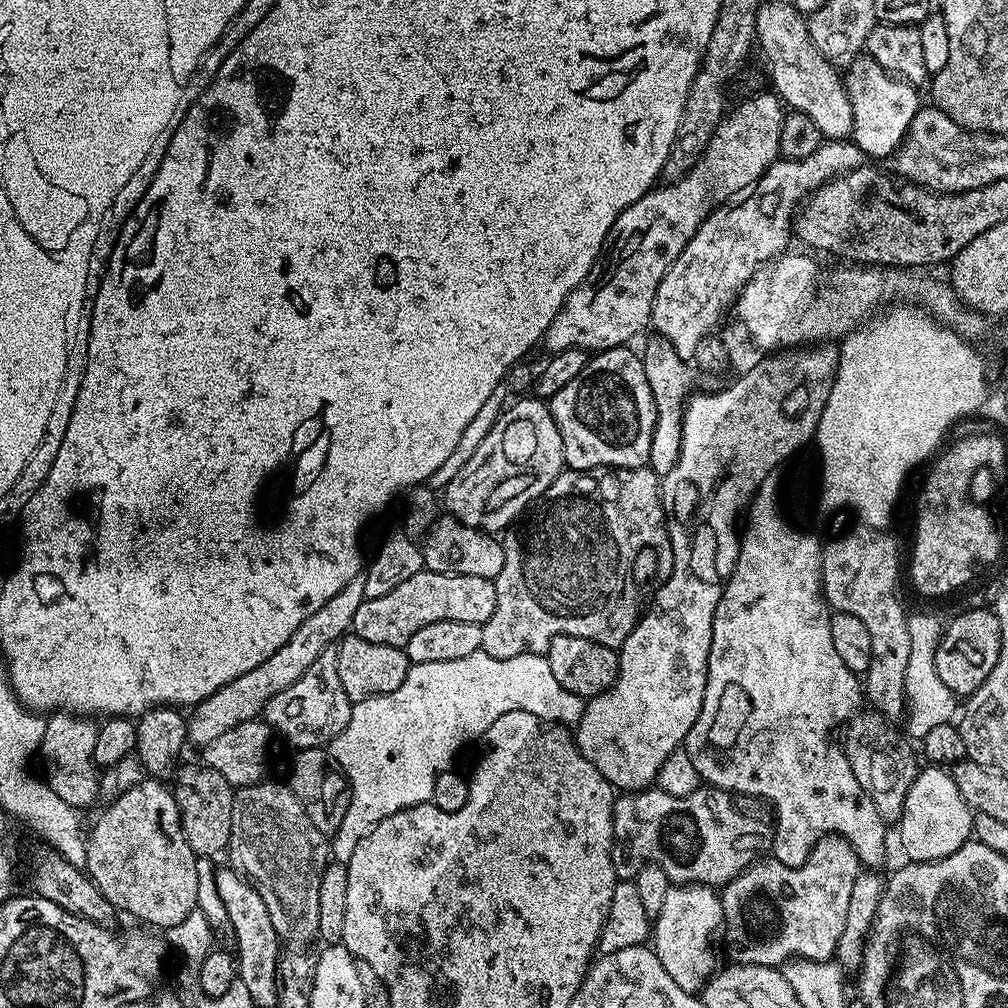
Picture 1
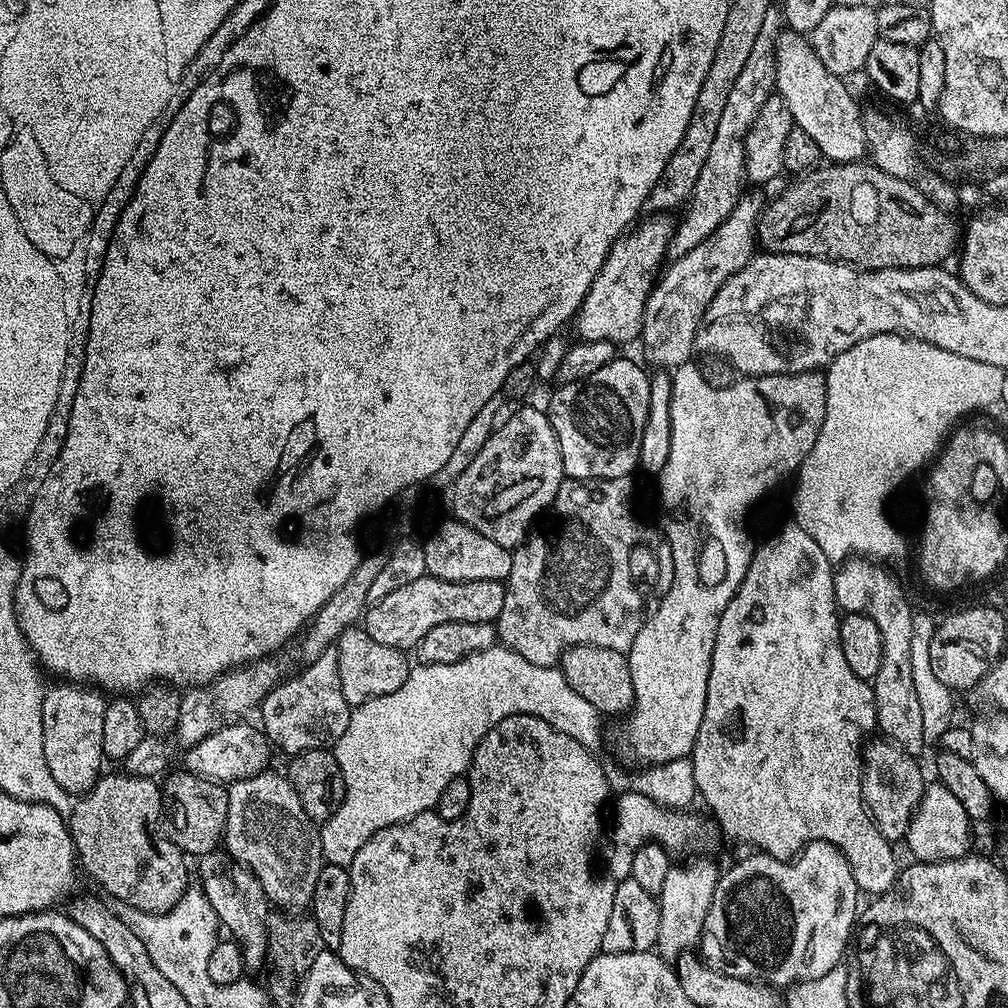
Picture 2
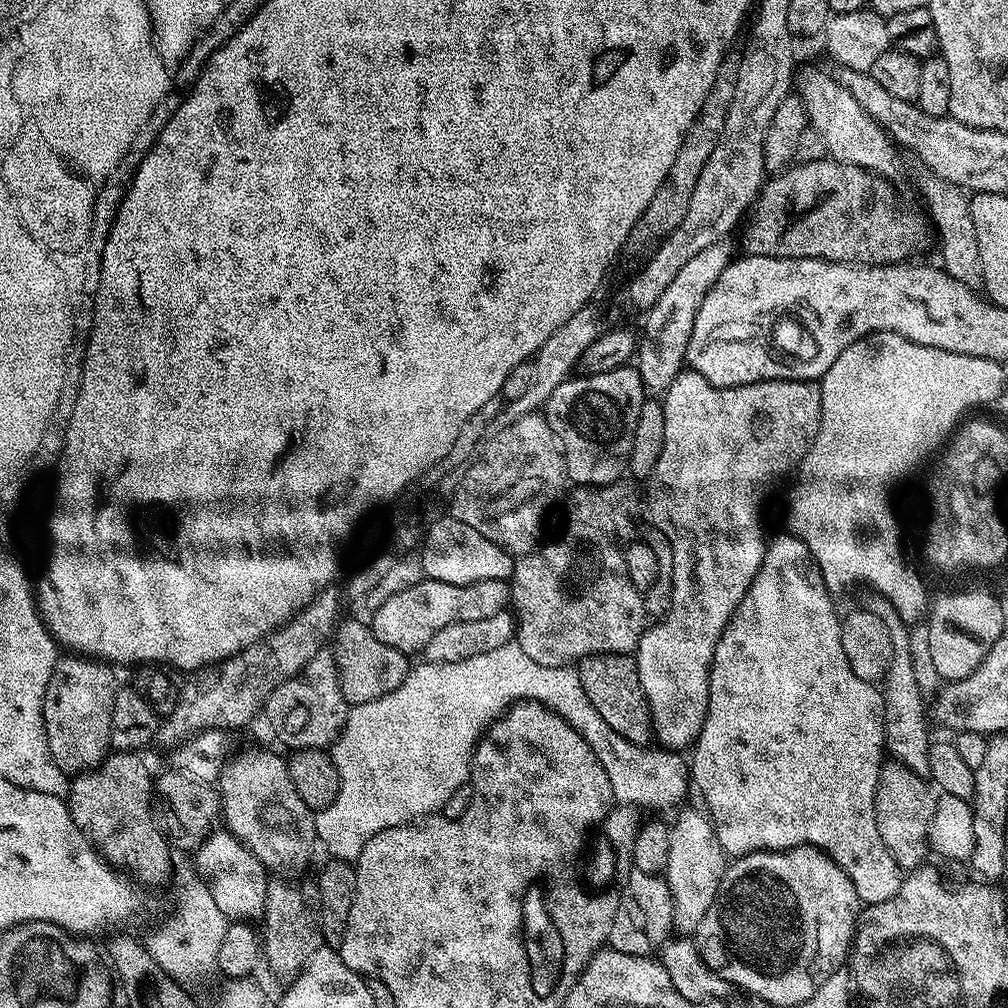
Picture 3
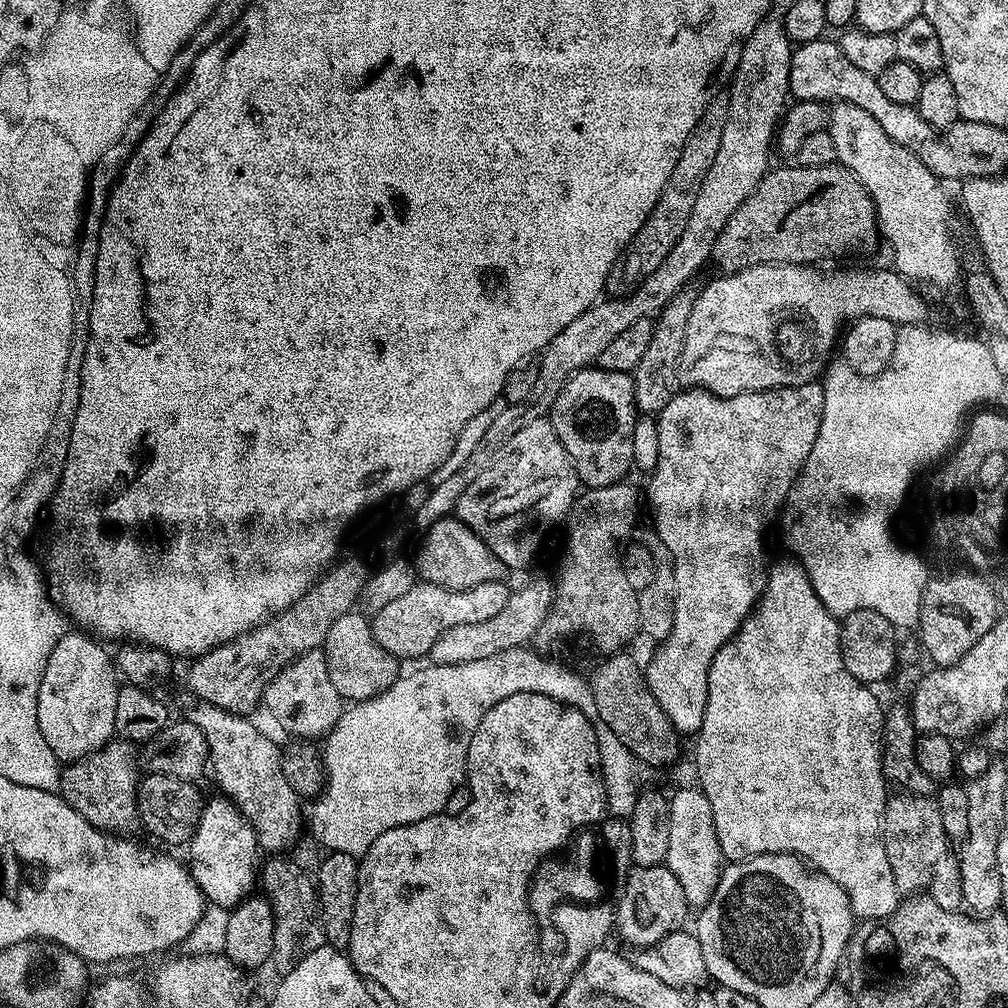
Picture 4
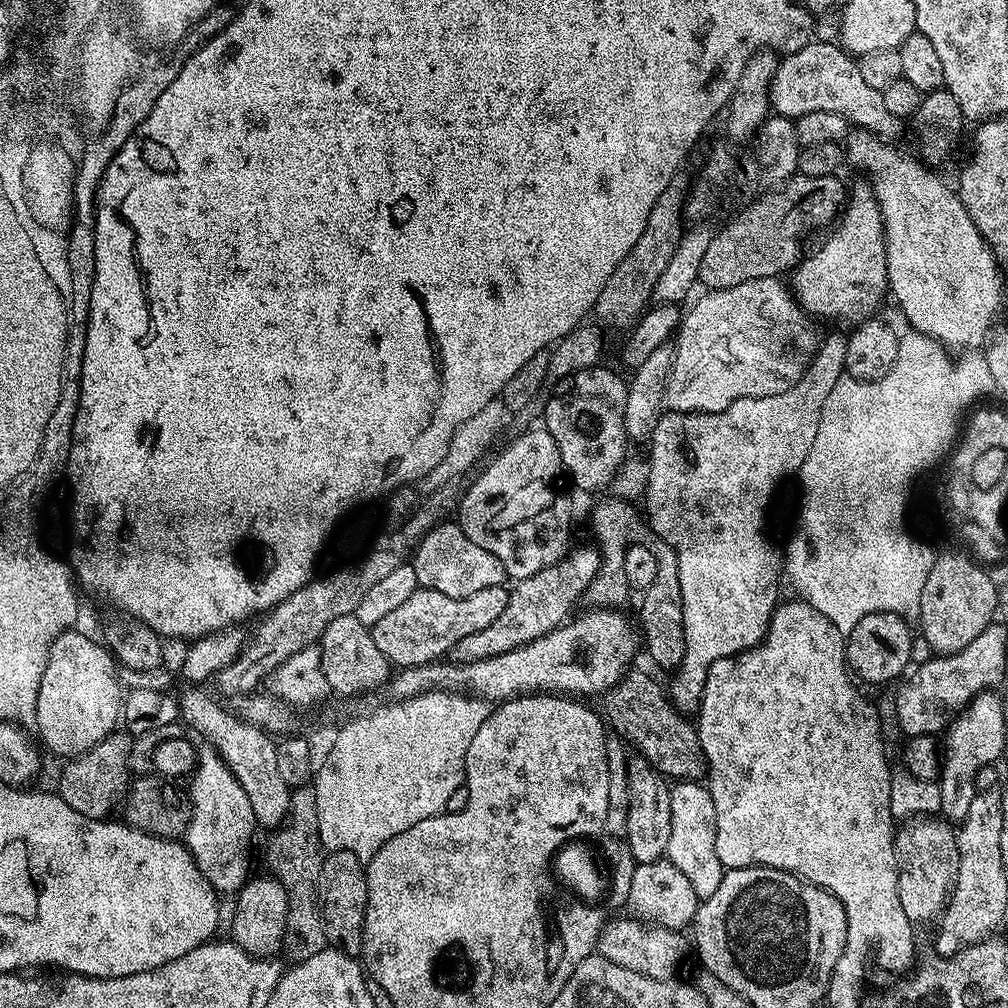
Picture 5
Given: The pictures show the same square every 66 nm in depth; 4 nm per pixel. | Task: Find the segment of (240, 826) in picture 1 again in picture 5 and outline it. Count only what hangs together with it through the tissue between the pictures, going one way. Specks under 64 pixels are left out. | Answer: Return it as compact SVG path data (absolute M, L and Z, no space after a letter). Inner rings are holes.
M188 686L184 693L180 692L179 719L185 725L197 728L198 731L209 736L220 757L228 764L228 768L238 778L242 790L246 790L246 798L250 798L250 806L254 806L254 814L261 825L268 830L275 830L288 819L290 798L293 789L282 778L278 771L277 741L263 728L247 724L240 719L235 711L223 708L203 687Z

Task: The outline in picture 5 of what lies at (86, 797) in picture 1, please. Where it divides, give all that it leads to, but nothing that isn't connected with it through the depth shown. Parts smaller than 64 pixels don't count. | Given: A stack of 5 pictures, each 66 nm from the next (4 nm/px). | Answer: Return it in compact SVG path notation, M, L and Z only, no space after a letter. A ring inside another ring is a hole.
M76 631L63 632L50 646L36 703L35 731L40 731L39 739L42 744L44 739L45 749L48 747L50 751L64 756L63 758L81 756L83 752L90 751L95 744L117 731L122 720L122 680L118 675L118 664L113 653L99 639L91 640L86 633Z

